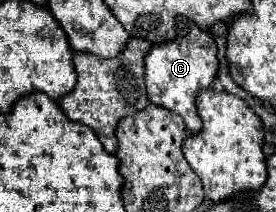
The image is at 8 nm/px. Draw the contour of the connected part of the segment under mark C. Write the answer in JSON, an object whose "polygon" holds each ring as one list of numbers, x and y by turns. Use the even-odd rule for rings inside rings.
{"polygon":[[182,20,178,26,176,40,160,46,152,46,146,56,146,88,154,106,162,106,170,112,176,112,184,118,186,128,196,134,202,128,202,120,196,112,196,98,202,90,210,88,218,72,216,42,212,34,198,28,190,20]]}

